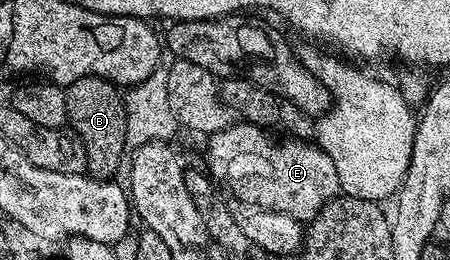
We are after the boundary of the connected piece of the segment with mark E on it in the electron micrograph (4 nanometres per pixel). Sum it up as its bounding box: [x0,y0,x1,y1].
[206,121,340,221]

